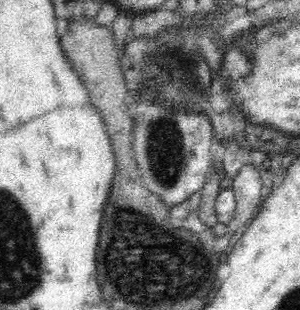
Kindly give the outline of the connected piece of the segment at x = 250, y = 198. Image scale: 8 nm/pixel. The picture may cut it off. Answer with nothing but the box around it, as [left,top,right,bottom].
[228,164,263,235]

